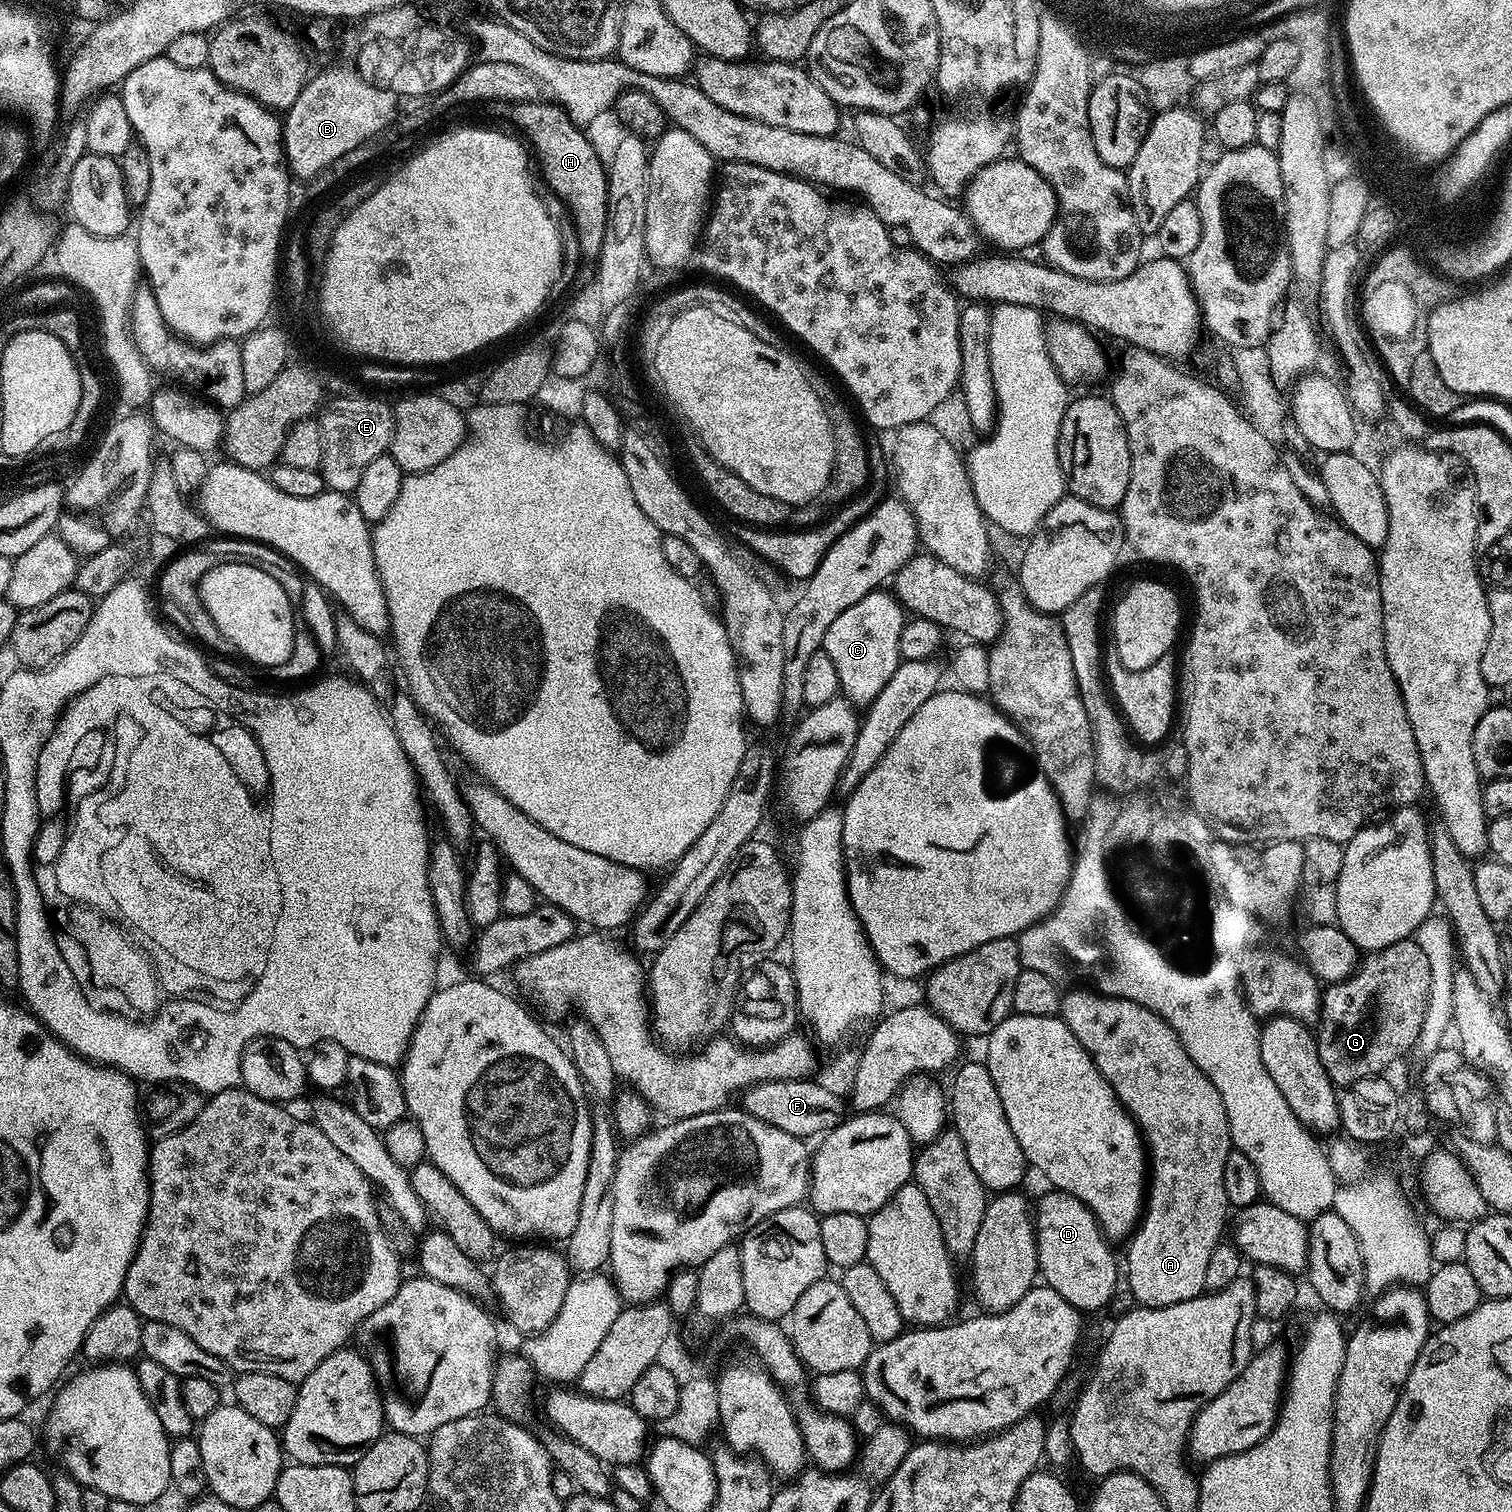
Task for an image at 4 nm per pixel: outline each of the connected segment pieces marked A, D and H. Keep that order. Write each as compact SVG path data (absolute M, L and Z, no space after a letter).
M1080 987L1084 988L1063 993L1059 1017L1066 1022L1066 1026L1070 1026L1074 1038L1078 1038L1090 1054L1102 1078L1110 1082L1114 1094L1140 1127L1150 1161L1144 1210L1135 1232L1126 1241L1126 1280L1128 1276L1132 1296L1136 1299L1133 1301L1137 1305L1145 1308L1174 1306L1174 1302L1186 1302L1205 1291L1210 1253L1214 1246L1222 1243L1223 1236L1220 1235L1223 1232L1225 1235L1230 1220L1226 1186L1222 1186L1226 1158L1234 1150L1232 1136L1228 1133L1226 1106L1222 1106L1222 1094L1214 1090L1214 1082L1202 1074L1194 1058L1190 1058L1186 1046L1182 1046L1176 1031L1163 1018L1133 1000L1103 996L1091 987Z
M1048 1190L1040 1201L1035 1201L1034 1223L1039 1275L1043 1283L1062 1294L1062 1298L1081 1313L1106 1307L1116 1292L1116 1279L1119 1276L1121 1279L1122 1272L1116 1269L1113 1245L1100 1231L1100 1223L1092 1211L1070 1194Z
M548 98L530 101L502 101L489 103L486 110L500 120L509 120L524 131L523 139L530 145L534 160L540 163L540 172L548 188L557 196L559 203L571 217L576 229L579 259L586 262L599 261L602 254L602 238L606 238L608 217L608 173L609 169L600 161L597 146L591 143L588 133L581 125L572 121L566 110Z

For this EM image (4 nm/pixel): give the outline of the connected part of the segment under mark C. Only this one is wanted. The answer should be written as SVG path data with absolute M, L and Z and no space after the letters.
M877 590L866 594L850 610L842 610L834 622L830 622L830 630L826 630L826 638L822 651L834 662L834 670L838 670L838 682L840 683L840 692L844 699L849 700L854 706L867 706L882 694L882 686L890 682L890 677L894 675L894 670L898 670L901 664L900 659L900 639L902 630L906 623L906 609L895 595L888 590Z

